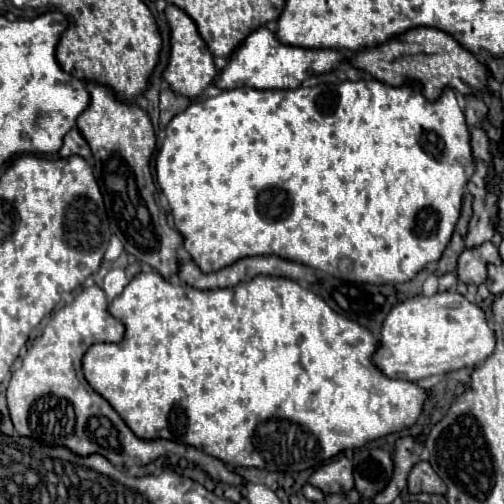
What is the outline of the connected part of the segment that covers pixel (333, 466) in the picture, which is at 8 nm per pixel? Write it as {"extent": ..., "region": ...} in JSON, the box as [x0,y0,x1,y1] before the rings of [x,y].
{"extent":[308,456,354,494],"region":[[[340,456],[336,460],[330,460],[330,464],[324,464],[318,468],[308,482],[316,488],[320,488],[324,494],[346,494],[354,488],[352,478],[352,462],[346,456]]]}

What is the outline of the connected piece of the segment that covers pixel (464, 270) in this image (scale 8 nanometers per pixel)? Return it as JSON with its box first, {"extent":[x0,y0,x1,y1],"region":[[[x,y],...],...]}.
{"extent":[456,242,502,284],"region":[[[484,242],[474,250],[464,250],[458,258],[456,278],[464,284],[482,284],[486,280],[486,264],[502,264],[498,258],[498,248],[492,242]]]}

